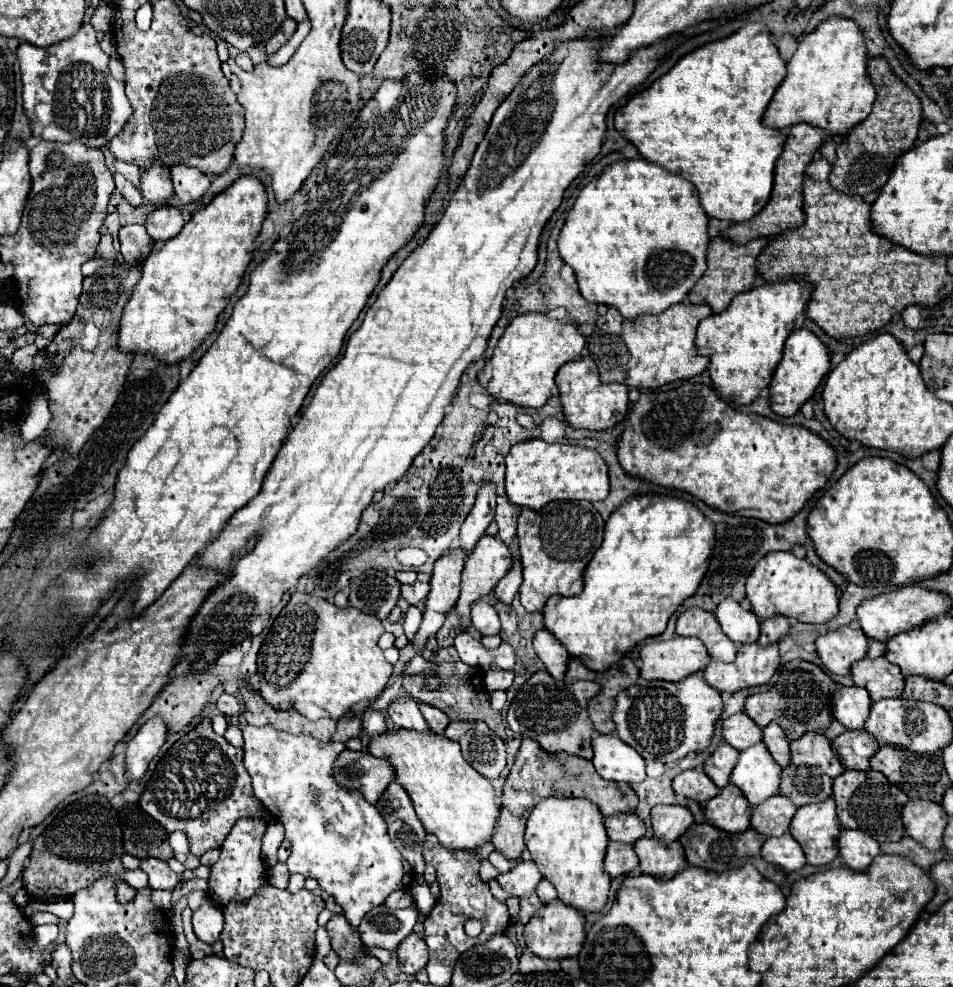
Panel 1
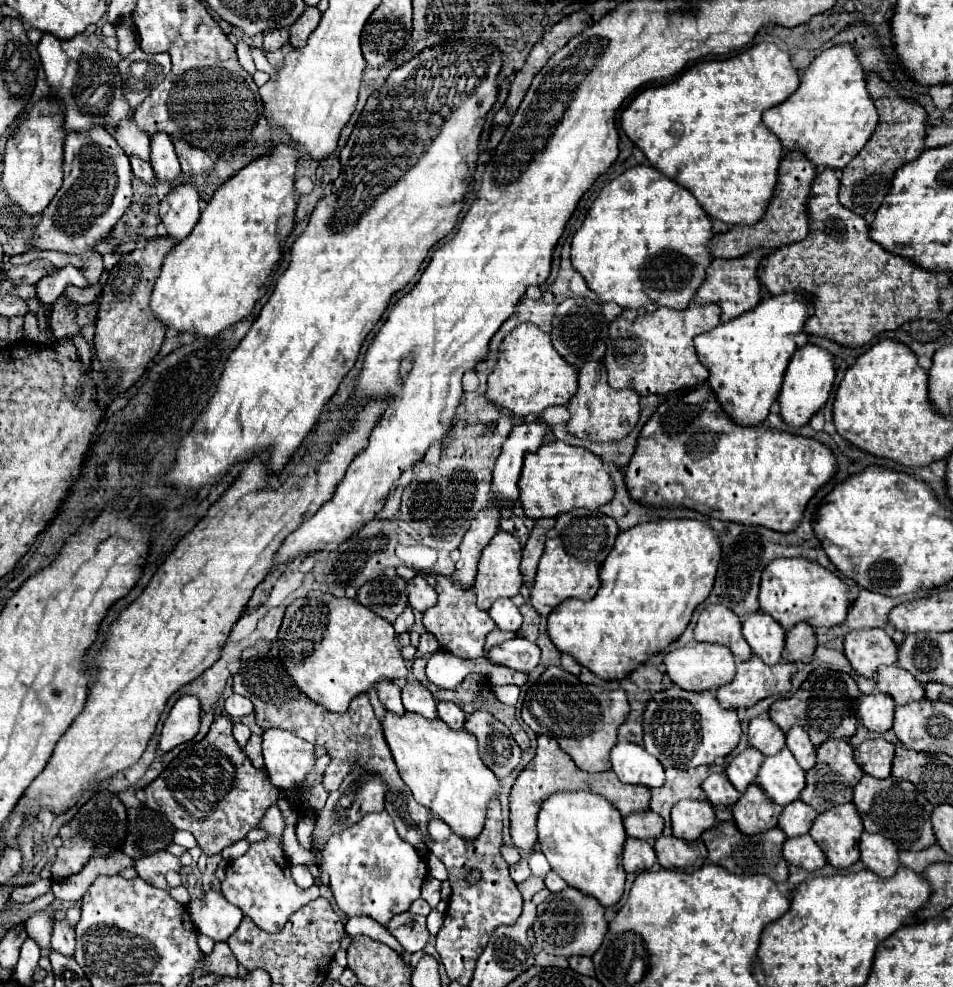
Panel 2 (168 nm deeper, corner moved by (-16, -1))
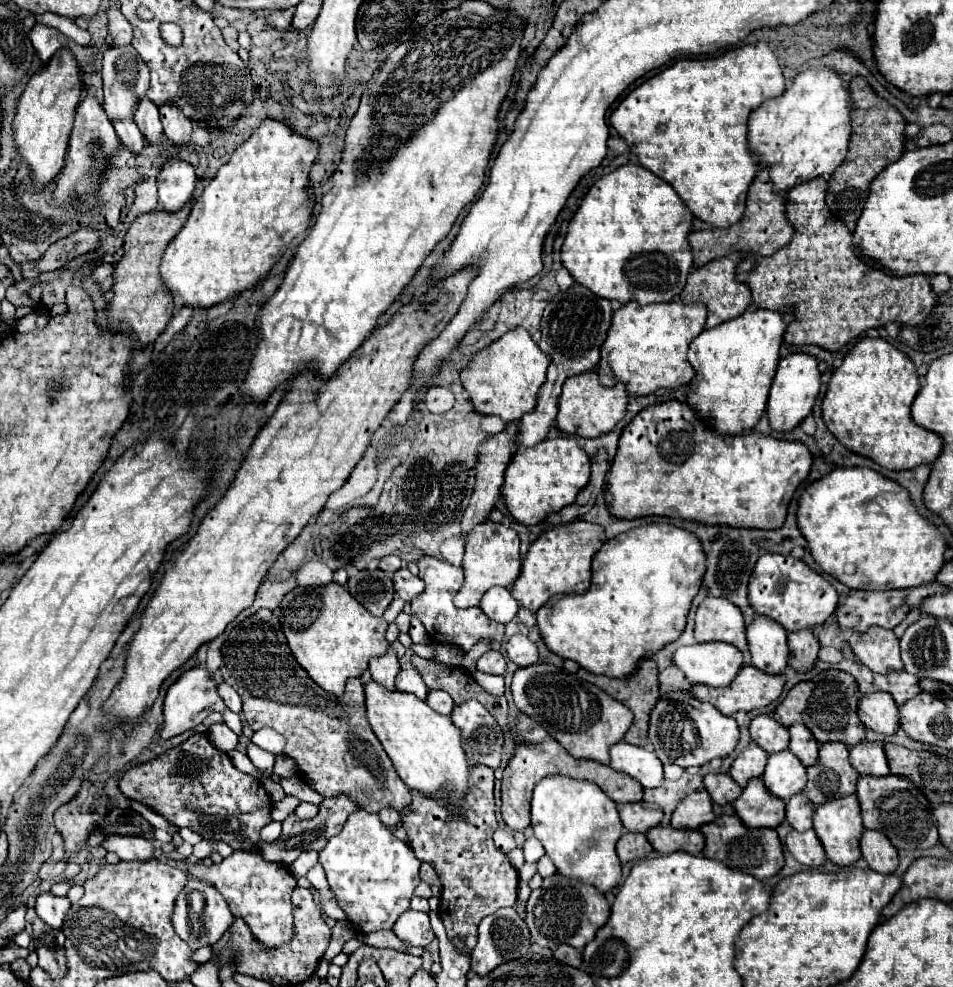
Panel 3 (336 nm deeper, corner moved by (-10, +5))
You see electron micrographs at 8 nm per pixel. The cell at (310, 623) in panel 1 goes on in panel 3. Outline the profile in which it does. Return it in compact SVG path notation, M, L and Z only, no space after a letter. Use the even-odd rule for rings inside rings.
M334 581L320 585L318 591L314 587L294 587L284 595L280 607L280 623L294 657L324 691L334 695L344 693L346 679L360 677L368 669L370 657L380 657L390 647L384 639L388 623L370 615L344 585Z

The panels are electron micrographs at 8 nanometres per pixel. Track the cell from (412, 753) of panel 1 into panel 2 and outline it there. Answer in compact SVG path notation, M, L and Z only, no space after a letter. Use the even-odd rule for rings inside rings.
M386 713L382 727L400 777L410 787L414 799L442 819L458 837L476 839L484 829L488 801L492 801L492 797L500 797L502 791L496 775L478 755L476 737L468 731L448 729L442 719L428 721L412 713L402 717Z

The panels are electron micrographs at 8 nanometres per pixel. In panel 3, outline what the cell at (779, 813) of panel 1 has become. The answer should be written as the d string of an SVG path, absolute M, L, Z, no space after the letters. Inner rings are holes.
M798 793L786 803L786 821L796 831L808 831L812 829L812 815L814 815L814 803L806 799L806 795Z

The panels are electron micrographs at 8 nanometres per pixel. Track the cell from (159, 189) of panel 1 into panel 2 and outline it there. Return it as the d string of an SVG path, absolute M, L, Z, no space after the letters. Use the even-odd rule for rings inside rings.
M158 133L152 137L152 155L150 155L150 165L156 173L156 179L162 183L172 183L182 175L178 157L174 153L174 145L168 139L168 135Z

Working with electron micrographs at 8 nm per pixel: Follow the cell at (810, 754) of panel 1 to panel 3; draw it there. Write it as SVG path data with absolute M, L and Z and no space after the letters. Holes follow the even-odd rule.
M822 743L818 763L808 767L808 783L802 793L822 805L830 799L848 797L856 791L858 771L848 761L848 749L842 743Z

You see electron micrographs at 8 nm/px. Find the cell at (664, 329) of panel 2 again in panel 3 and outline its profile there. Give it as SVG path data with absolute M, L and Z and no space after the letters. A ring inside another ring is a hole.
M628 301L624 307L614 311L606 343L602 345L602 359L596 367L600 383L604 387L614 387L616 383L624 383L626 391L630 395L650 395L656 389L674 389L680 385L688 385L694 377L694 369L688 363L686 353L688 353L688 345L704 329L706 305L702 305L702 303L690 303L690 307L688 305L682 307L682 305L686 305L686 303L662 303L662 305L644 305L642 307L634 301Z

